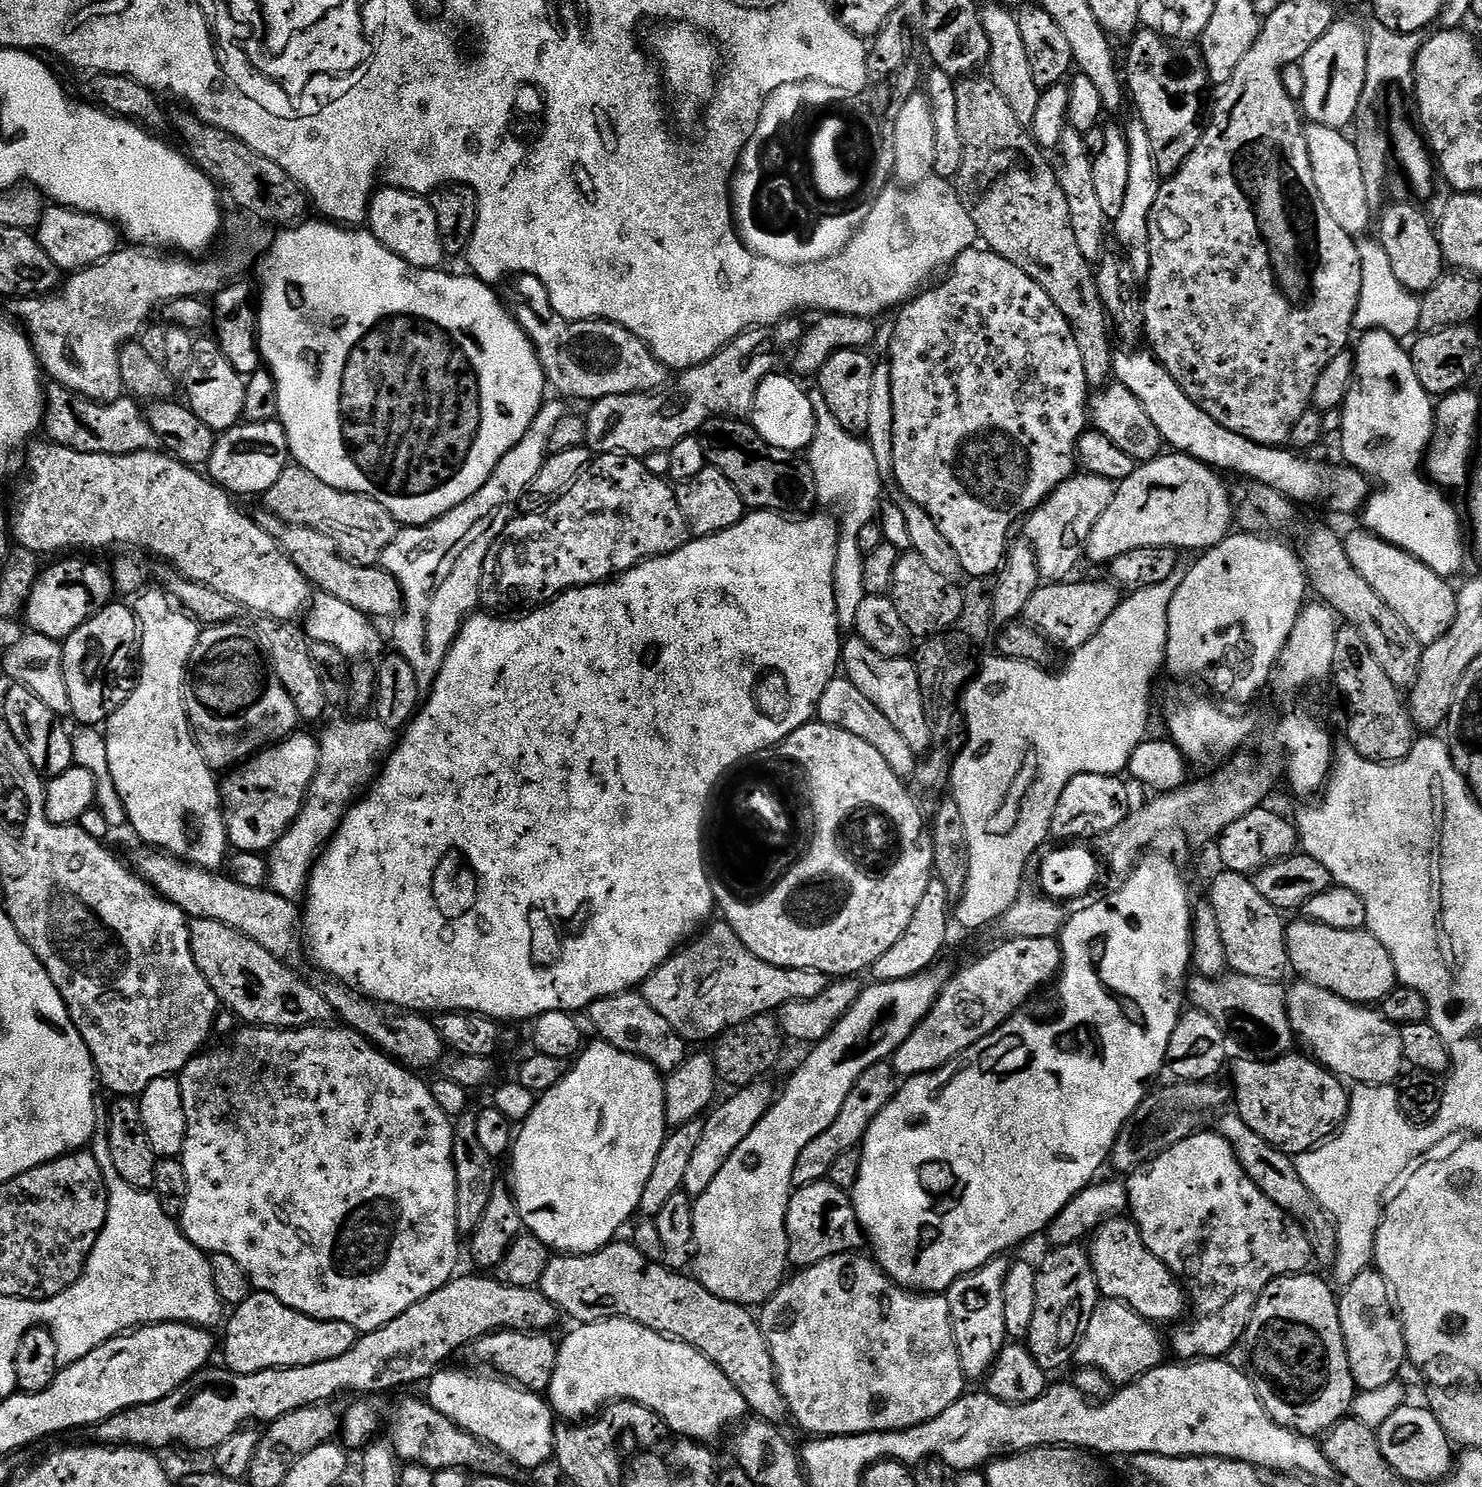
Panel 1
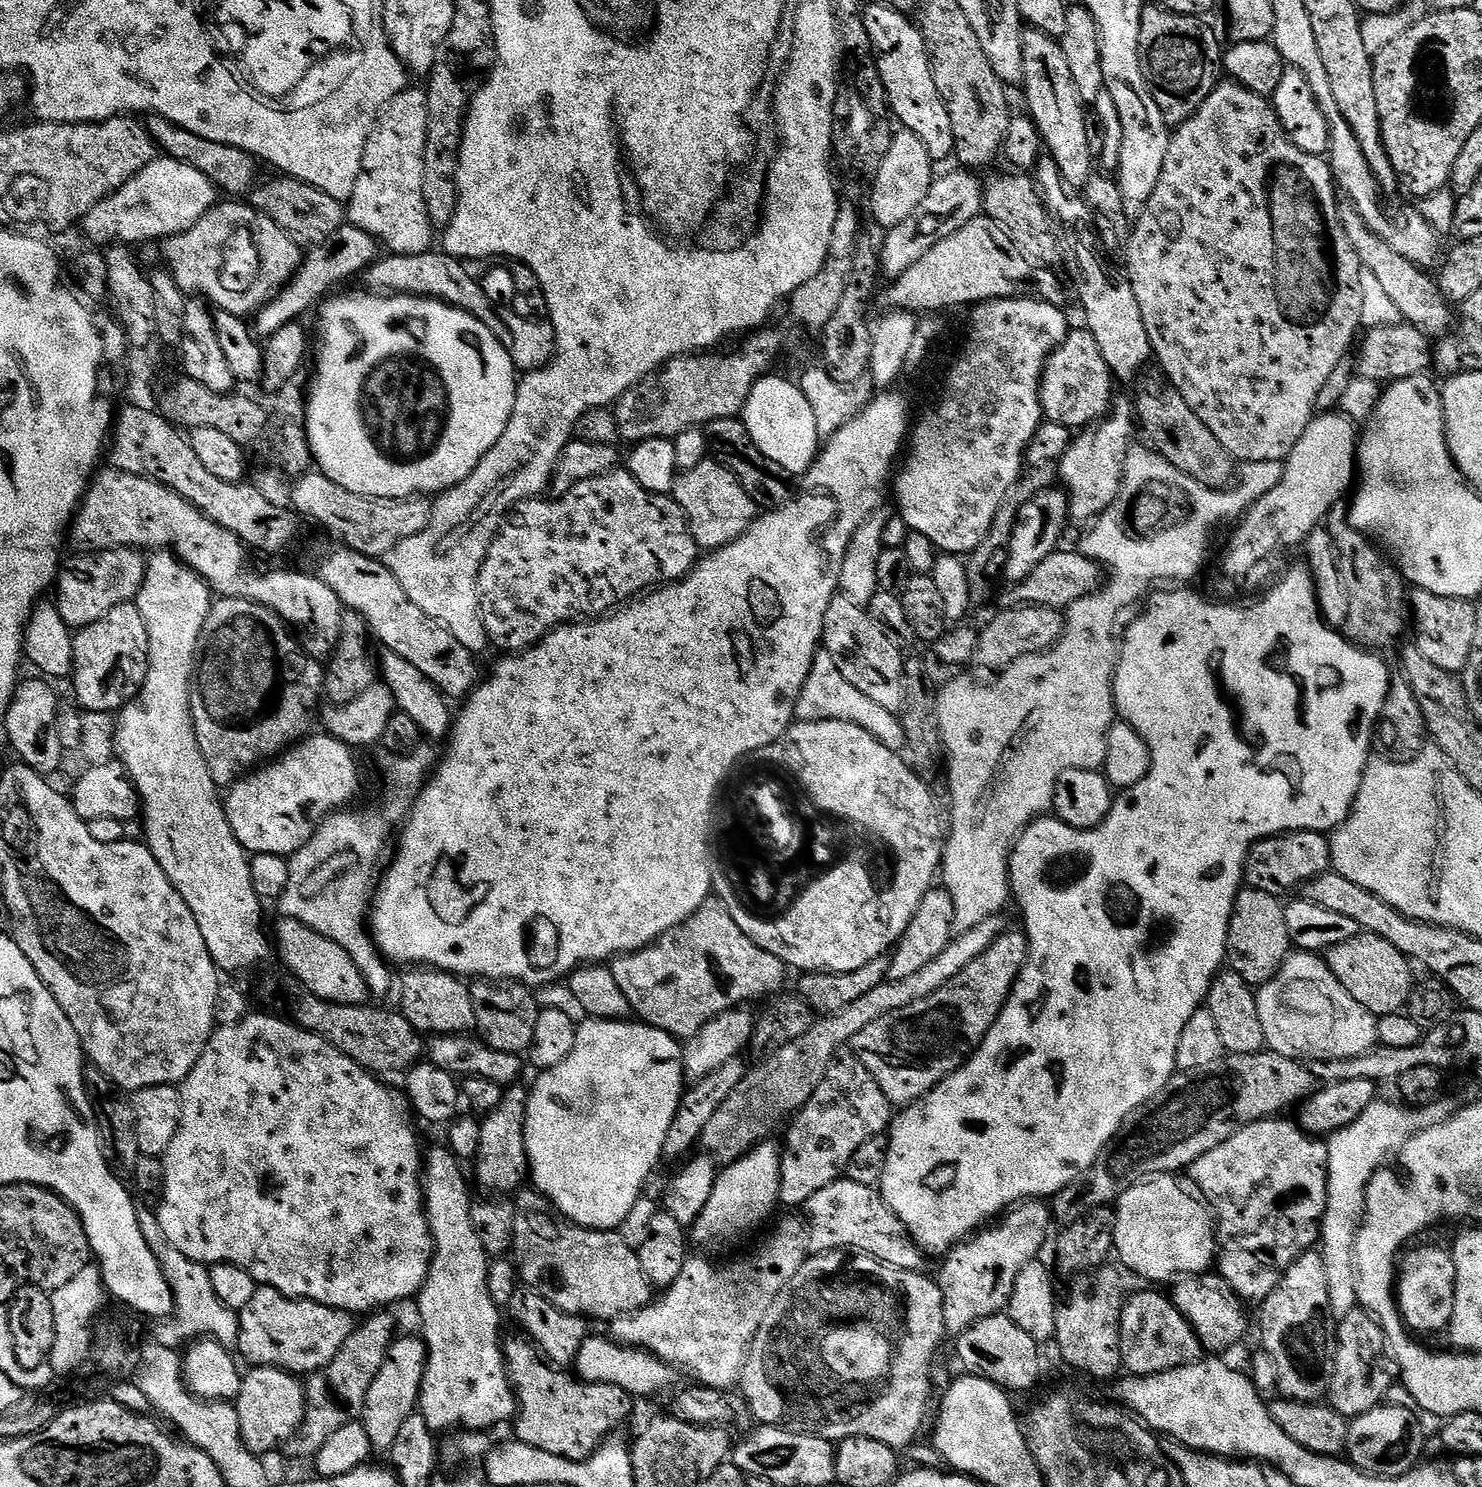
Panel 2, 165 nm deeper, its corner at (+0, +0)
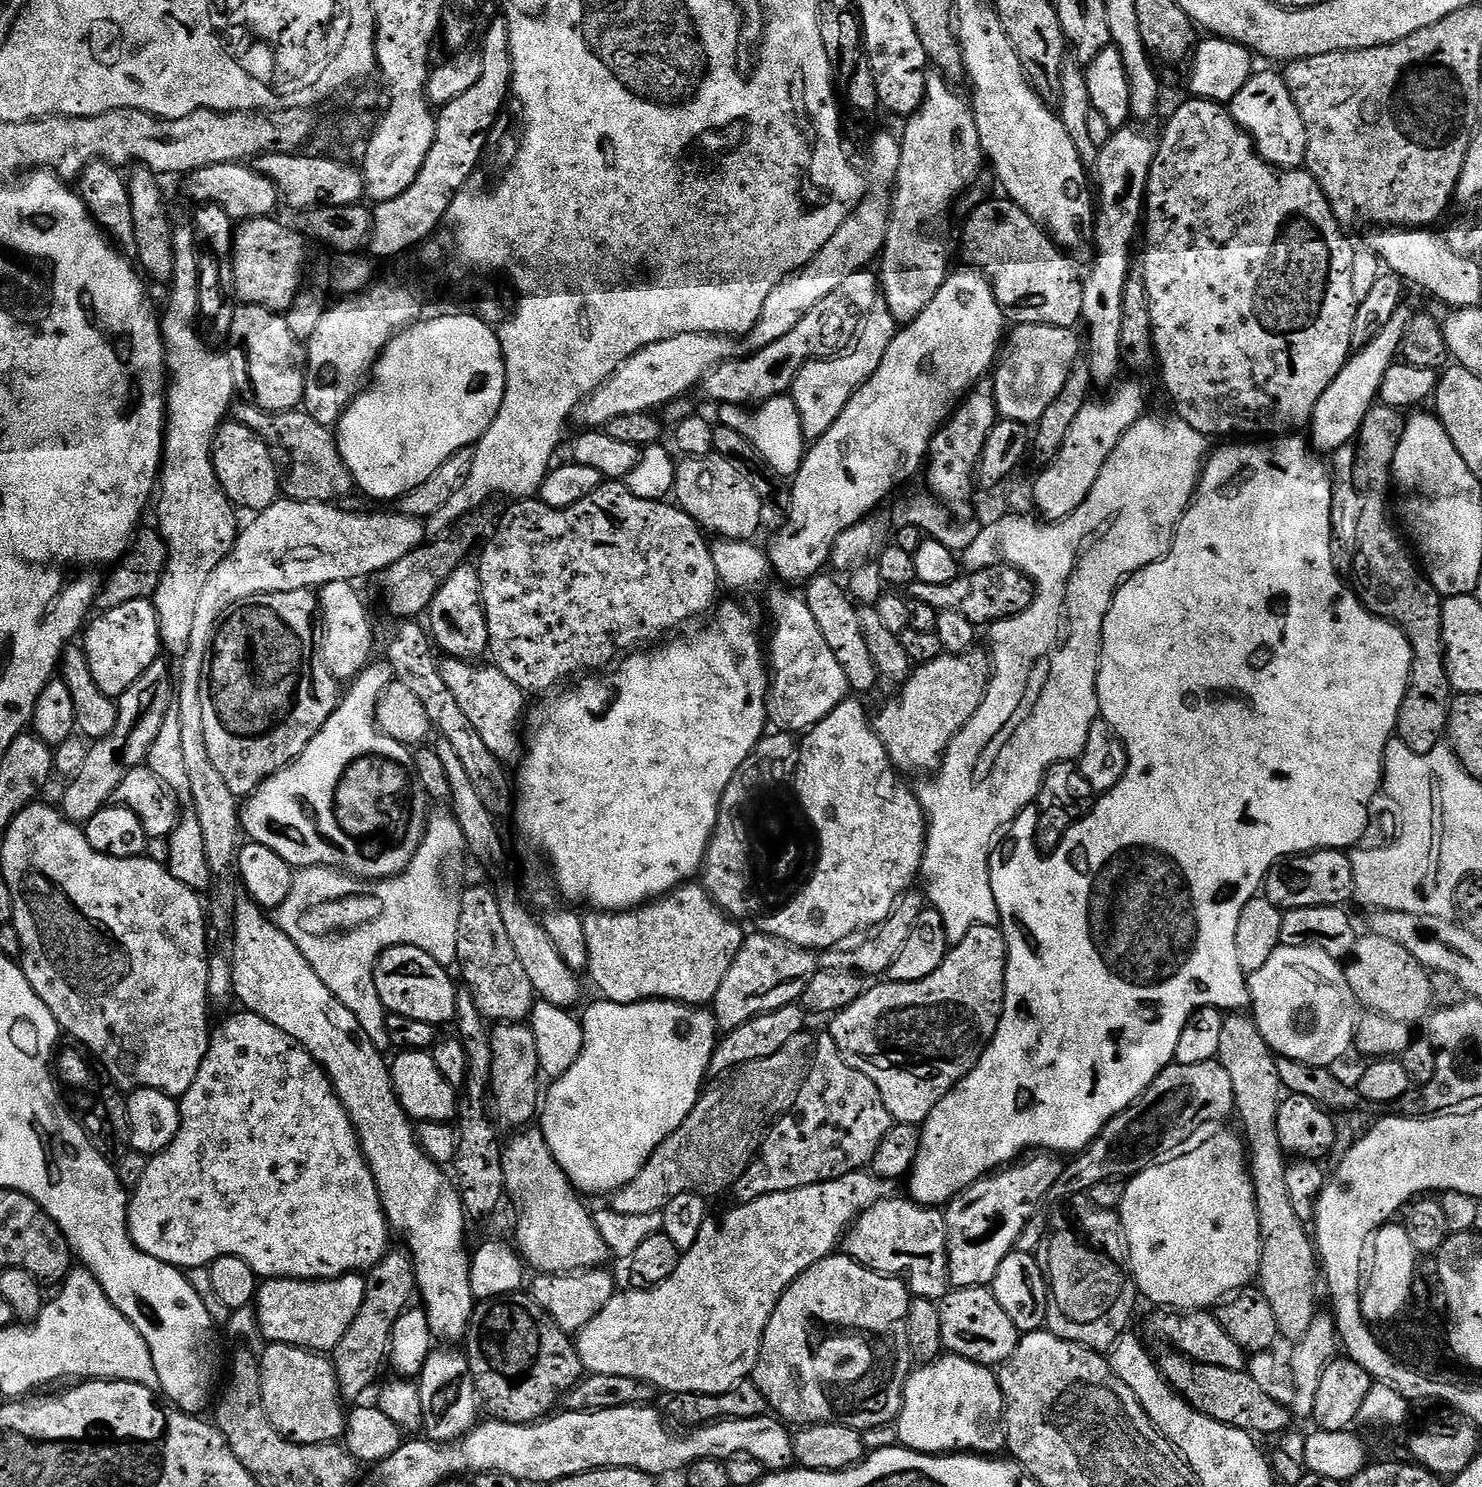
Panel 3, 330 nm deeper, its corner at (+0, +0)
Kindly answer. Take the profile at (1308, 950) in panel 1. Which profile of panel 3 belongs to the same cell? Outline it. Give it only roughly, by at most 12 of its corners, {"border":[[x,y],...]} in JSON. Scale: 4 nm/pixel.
{"border":[[1361,935],[1344,973],[1361,1009],[1416,1026],[1428,969],[1398,942]]}

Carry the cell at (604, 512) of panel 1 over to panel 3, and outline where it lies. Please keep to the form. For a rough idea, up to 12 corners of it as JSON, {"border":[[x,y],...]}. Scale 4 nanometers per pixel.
{"border":[[520,498],[478,571],[525,694],[607,669],[721,583],[675,503]]}

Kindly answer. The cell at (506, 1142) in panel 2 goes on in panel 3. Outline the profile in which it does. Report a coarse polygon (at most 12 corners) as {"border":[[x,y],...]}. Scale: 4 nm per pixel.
{"border":[[527,1023],[491,1029],[490,1100],[501,1129],[542,1104],[538,1046]]}

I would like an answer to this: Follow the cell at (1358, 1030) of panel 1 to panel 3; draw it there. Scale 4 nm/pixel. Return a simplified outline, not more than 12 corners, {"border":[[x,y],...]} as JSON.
{"border":[[1281,946],[1247,977],[1277,1056],[1327,1068],[1362,1009],[1326,950]]}

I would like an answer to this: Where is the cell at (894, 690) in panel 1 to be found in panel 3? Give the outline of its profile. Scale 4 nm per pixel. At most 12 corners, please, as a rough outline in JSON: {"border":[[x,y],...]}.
{"border":[[835,575],[807,581],[826,646],[855,693],[877,687],[860,608]]}

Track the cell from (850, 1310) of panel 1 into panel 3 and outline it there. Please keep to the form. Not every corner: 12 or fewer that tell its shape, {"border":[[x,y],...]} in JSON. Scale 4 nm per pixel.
{"border":[[847,1254],[784,1291],[750,1379],[789,1425],[892,1424],[903,1279]]}

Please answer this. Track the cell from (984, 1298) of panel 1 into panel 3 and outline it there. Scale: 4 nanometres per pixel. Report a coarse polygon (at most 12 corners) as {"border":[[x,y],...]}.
{"border":[[1047,1150],[947,1205],[948,1278],[991,1285],[1066,1167]]}

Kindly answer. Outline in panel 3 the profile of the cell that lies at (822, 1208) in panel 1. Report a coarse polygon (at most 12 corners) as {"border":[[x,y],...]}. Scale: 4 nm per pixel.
{"border":[[911,1198],[867,1208],[843,1251],[903,1277],[950,1292],[944,1212]]}

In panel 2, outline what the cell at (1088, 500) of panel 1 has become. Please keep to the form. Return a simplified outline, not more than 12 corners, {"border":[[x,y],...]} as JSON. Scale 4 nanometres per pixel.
{"border":[[1117,395],[1058,462],[1068,515],[1121,499],[1134,404]]}

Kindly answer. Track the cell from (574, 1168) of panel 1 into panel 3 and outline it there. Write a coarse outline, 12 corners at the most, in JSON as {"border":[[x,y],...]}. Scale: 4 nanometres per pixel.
{"border":[[676,1000],[582,1015],[538,1127],[573,1188],[638,1178],[694,1110],[718,1025]]}

